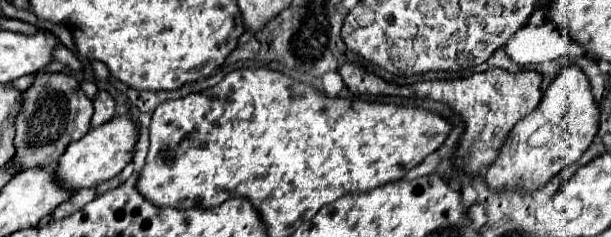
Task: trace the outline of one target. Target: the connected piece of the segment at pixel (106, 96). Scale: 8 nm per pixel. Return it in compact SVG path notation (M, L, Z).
M99 90L99 94L93 100L93 106L95 106L95 114L91 118L93 128L103 126L105 122L115 118L115 100L111 98L111 94L107 90Z

